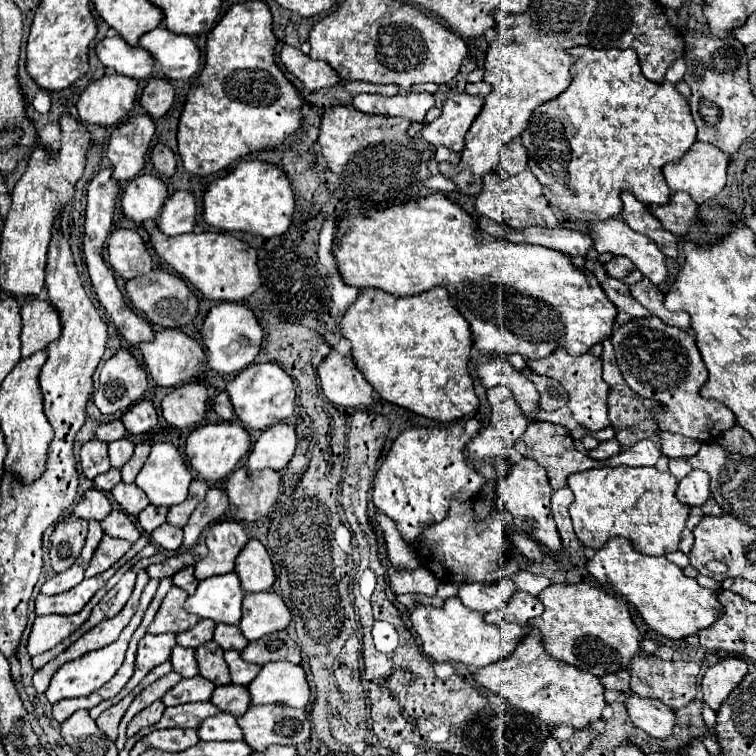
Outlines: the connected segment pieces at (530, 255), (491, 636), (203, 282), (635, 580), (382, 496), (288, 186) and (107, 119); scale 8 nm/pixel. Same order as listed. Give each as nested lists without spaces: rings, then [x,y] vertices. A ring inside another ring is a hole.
[[[430,194],[404,206],[372,210],[368,216],[344,216],[336,232],[334,256],[346,284],[356,288],[380,288],[394,296],[416,296],[434,286],[448,288],[452,304],[472,328],[474,348],[486,356],[520,354],[526,358],[546,358],[556,348],[582,356],[594,344],[612,336],[618,316],[618,308],[604,296],[596,276],[586,268],[576,268],[572,256],[546,246],[514,244],[482,234],[478,222],[444,194]]]
[[[448,598],[442,608],[414,606],[410,620],[422,640],[424,652],[434,662],[462,662],[470,668],[482,668],[512,654],[520,646],[520,638],[530,632],[530,628],[520,624],[488,624],[484,614],[466,608],[458,598]]]
[[[146,220],[144,228],[150,234],[152,248],[174,266],[176,272],[182,274],[184,280],[192,282],[206,298],[210,300],[226,300],[226,302],[242,302],[250,294],[254,294],[262,286],[258,254],[252,246],[238,240],[234,234],[208,230],[200,234],[180,234],[166,236],[156,226],[156,220]]]
[[[612,538],[608,540],[608,544],[600,550],[596,550],[596,554],[588,560],[586,564],[588,572],[600,582],[610,584],[616,592],[620,592],[628,602],[632,602],[638,612],[642,614],[644,622],[656,630],[658,634],[670,638],[670,640],[684,640],[688,636],[694,636],[696,632],[700,632],[700,628],[708,628],[716,618],[722,616],[722,604],[716,600],[716,592],[710,588],[702,588],[696,578],[688,578],[676,564],[668,562],[664,556],[662,558],[654,558],[654,556],[646,556],[642,552],[636,552],[636,548],[632,548],[630,540],[624,538]]]
[[[470,418],[442,428],[412,428],[394,440],[374,478],[372,502],[396,522],[396,528],[410,548],[420,544],[426,526],[446,518],[452,500],[468,500],[486,482],[484,476],[468,468],[464,456],[466,444],[476,436],[478,428],[480,422]]]
[[[242,160],[226,176],[218,176],[204,192],[204,220],[228,232],[252,232],[264,238],[282,236],[294,216],[294,190],[288,174],[274,164],[260,160]]]
[[[106,74],[82,92],[76,104],[78,116],[86,124],[118,126],[134,108],[136,92],[136,80],[120,74]]]

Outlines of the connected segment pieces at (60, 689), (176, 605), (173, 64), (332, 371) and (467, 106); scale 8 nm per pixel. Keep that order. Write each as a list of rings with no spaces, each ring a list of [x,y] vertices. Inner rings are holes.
[[[150,580],[148,586],[144,588],[142,592],[142,598],[140,598],[140,604],[138,604],[138,610],[134,614],[134,618],[130,620],[130,624],[122,630],[120,638],[116,642],[112,642],[110,646],[106,648],[100,648],[100,650],[94,650],[94,652],[88,652],[88,656],[82,656],[78,660],[72,660],[68,664],[64,664],[52,678],[50,682],[50,688],[46,690],[46,698],[50,704],[56,704],[60,700],[66,700],[66,698],[80,698],[80,696],[88,696],[92,692],[96,692],[98,688],[102,688],[108,680],[112,680],[112,676],[118,672],[120,664],[124,662],[124,654],[126,654],[126,648],[128,648],[128,640],[130,636],[136,632],[136,628],[140,626],[140,620],[144,618],[144,612],[148,608],[148,604],[152,602],[152,596],[156,594],[156,588],[158,588],[158,580]]]
[[[174,586],[166,594],[166,598],[164,598],[164,602],[162,602],[156,618],[148,626],[148,632],[150,634],[162,634],[162,632],[174,632],[174,634],[178,634],[178,632],[194,628],[200,618],[196,614],[190,614],[190,612],[184,610],[186,598],[188,598],[188,594],[184,590],[180,590],[180,588]]]
[[[164,26],[146,32],[140,38],[140,46],[152,52],[160,62],[162,72],[170,80],[188,80],[200,68],[200,50],[190,36],[174,34]]]
[[[332,348],[326,360],[318,366],[320,386],[324,396],[346,410],[366,408],[372,400],[372,386],[366,382],[362,372],[356,368],[352,356],[342,356]]]
[[[466,92],[452,94],[444,102],[440,118],[436,118],[430,124],[426,124],[422,128],[422,132],[420,132],[420,136],[430,146],[444,144],[444,146],[448,146],[454,152],[462,152],[464,136],[466,136],[470,124],[474,122],[474,118],[480,112],[480,110],[476,110],[476,104],[482,106],[482,98],[480,96],[470,96]]]

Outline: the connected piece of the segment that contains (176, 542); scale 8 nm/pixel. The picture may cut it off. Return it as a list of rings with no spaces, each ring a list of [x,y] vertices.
[[[162,524],[152,532],[152,540],[164,550],[178,550],[184,540],[184,532],[172,524]]]

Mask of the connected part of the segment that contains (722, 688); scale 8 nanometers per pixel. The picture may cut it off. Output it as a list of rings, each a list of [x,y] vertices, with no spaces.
[[[726,658],[706,670],[700,686],[704,692],[704,704],[714,712],[728,698],[732,688],[740,684],[746,676],[746,660],[742,658]]]

